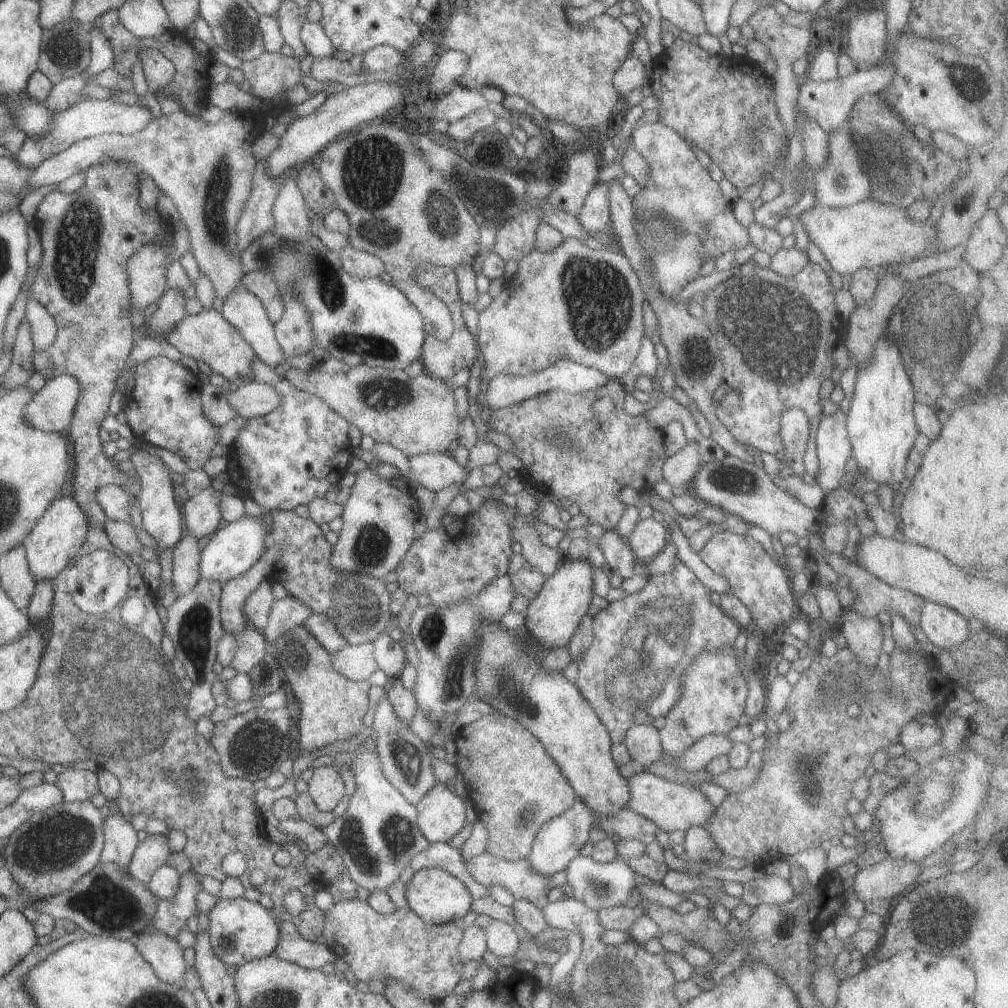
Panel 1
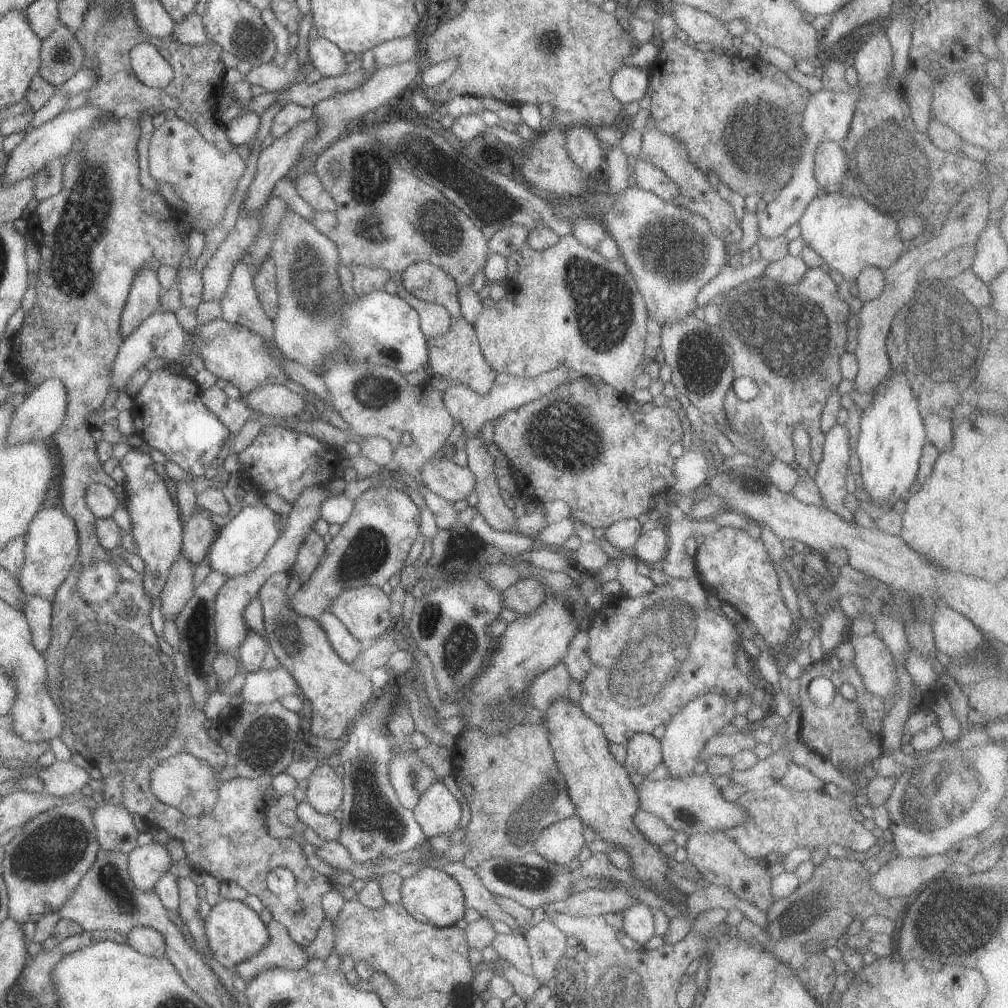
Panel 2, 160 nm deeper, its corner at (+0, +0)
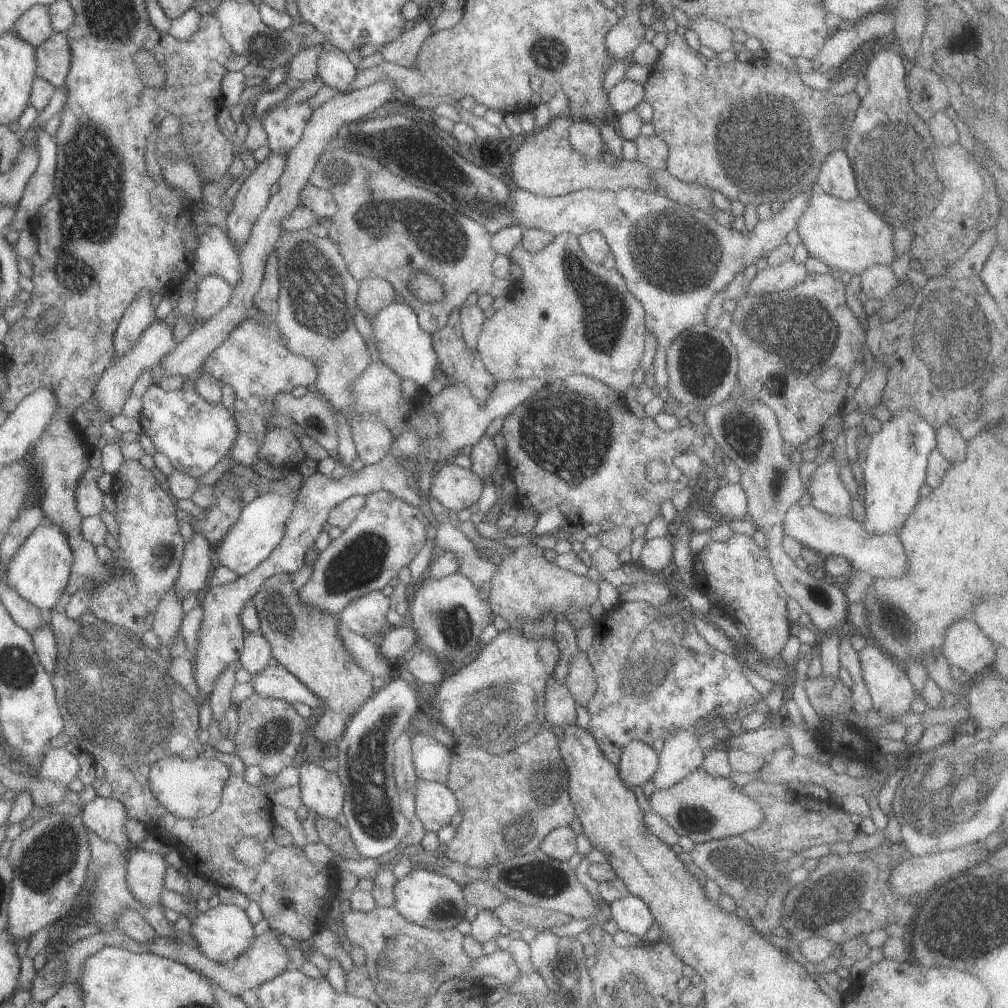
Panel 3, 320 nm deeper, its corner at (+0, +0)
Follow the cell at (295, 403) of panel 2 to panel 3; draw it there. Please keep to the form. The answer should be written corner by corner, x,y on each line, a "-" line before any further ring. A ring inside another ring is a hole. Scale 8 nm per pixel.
313,388
299,398
289,393
279,393
274,396
272,405
276,414
294,420
309,438
313,438
321,448
325,448
328,456
335,458
338,442
334,410
313,392

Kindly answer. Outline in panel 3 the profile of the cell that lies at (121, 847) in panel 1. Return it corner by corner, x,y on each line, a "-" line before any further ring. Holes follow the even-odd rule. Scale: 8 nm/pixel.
95,795
93,800
82,806
79,816
86,830
95,834
97,838
112,842
124,849
129,848
123,830
127,814
123,804
118,800

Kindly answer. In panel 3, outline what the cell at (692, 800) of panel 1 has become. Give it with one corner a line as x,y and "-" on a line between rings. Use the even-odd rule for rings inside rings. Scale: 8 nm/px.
701,767
665,789
653,789
647,797
650,810
663,818
678,836
687,836
694,844
725,836
737,836
761,824
763,813
751,797
743,796
730,779
715,778

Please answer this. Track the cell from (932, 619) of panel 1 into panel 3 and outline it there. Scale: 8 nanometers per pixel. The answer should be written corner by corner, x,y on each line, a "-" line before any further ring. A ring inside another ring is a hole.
957,620
943,634
940,652
949,667
959,668
975,681
983,668
991,667
995,646
971,620

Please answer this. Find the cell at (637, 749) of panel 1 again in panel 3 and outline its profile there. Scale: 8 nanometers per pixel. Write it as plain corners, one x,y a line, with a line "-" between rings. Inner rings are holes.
632,741
621,748
617,761
617,774
629,789
649,781
657,770
658,757
651,745

